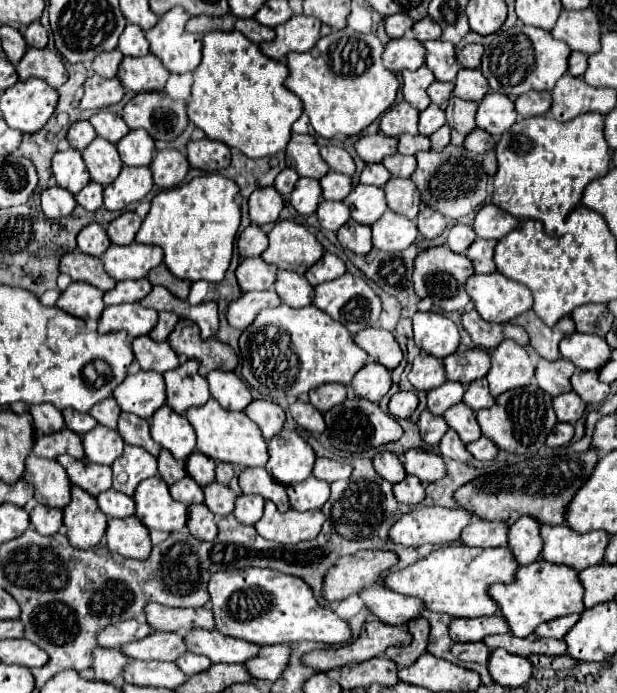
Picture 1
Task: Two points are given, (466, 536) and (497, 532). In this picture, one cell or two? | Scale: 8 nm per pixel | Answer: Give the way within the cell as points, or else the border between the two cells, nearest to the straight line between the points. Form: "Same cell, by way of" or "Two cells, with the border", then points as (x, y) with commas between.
Same cell, by way of (483, 536)

